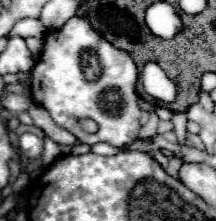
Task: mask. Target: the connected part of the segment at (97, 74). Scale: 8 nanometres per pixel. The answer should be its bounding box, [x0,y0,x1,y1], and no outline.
[31,17,141,149]

